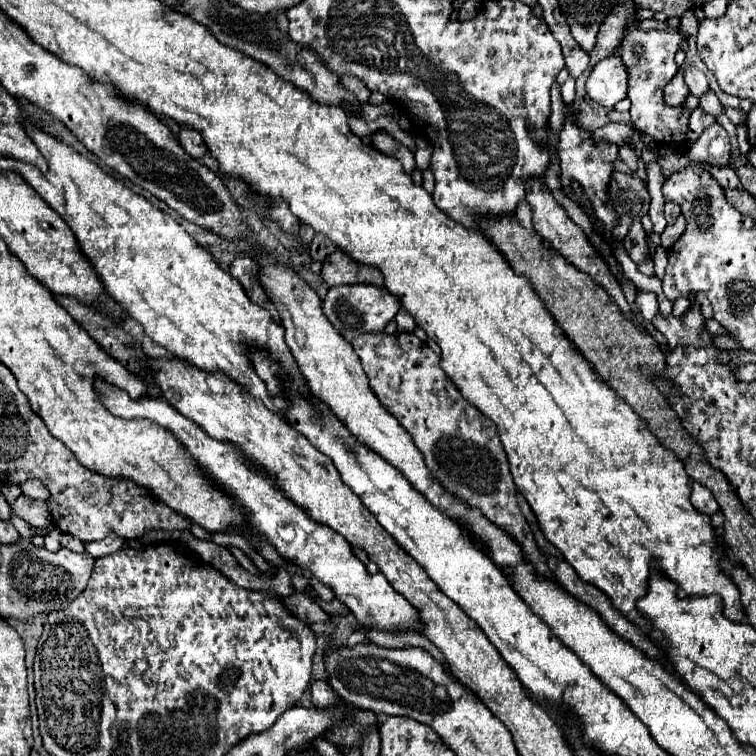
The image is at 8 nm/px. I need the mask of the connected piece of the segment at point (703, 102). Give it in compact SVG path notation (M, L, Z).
M712 89L706 92L706 95L700 99L700 107L705 113L718 117L723 109L718 97Z

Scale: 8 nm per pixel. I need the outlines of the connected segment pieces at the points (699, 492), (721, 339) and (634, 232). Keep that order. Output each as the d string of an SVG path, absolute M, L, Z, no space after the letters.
M692 481L692 495L690 495L690 501L692 501L692 505L694 505L700 513L712 515L714 511L718 511L718 503L714 501L712 493L710 493L704 485L694 483L694 481Z
M715 334L713 336L713 344L719 349L740 349L740 344L736 339L732 339L726 335Z
M634 221L634 225L630 227L630 233L624 239L624 247L626 247L630 259L636 265L640 265L644 261L652 261L650 247L646 243L646 231L644 231L644 227L642 227L640 221Z

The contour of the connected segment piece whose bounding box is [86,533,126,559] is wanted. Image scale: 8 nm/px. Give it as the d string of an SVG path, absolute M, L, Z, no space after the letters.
M112 533L112 535L108 535L108 537L100 539L100 541L86 543L86 551L88 551L94 559L98 559L98 557L102 557L102 555L110 555L110 553L118 551L124 543L126 543L126 539L122 539L122 537L118 537L116 533Z

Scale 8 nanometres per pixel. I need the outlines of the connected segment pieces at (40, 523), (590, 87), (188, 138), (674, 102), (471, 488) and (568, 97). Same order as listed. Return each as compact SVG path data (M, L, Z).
M20 495L16 499L16 503L12 505L12 509L20 519L30 521L32 525L36 525L40 529L44 529L52 523L52 515L48 513L48 505L44 501L34 501L26 495Z
M610 55L602 59L590 73L586 91L590 99L612 109L620 99L626 97L628 89L628 67L620 61L620 55Z
M182 127L178 139L180 139L180 147L182 147L190 157L194 157L194 159L202 159L202 157L208 153L208 149L206 149L200 133L194 131L194 129L190 129L190 127Z
M678 71L676 77L664 89L664 103L672 105L672 107L678 107L688 97L688 93L690 91L688 91L688 85L684 83L684 75Z
M414 333L360 335L352 341L352 347L362 361L372 391L412 435L434 477L448 491L462 497L462 501L478 507L490 521L504 527L532 559L536 571L552 577L546 559L542 559L532 531L518 509L516 485L496 425L462 399L456 385L442 371L440 357Z
M569 77L564 84L561 85L560 91L562 91L562 99L564 103L573 103L575 99L575 79Z

